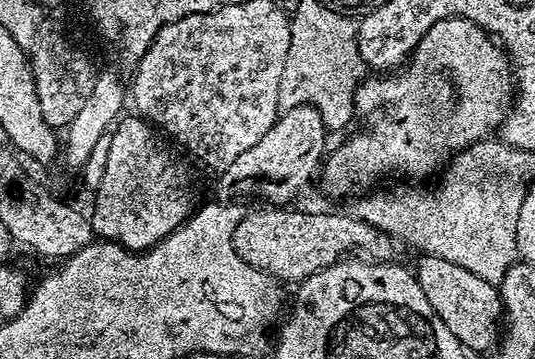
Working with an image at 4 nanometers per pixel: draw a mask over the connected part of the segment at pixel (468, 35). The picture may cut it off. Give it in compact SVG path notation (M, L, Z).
M445 19L436 25L432 25L432 29L428 29L428 33L422 38L420 45L416 45L416 49L408 65L387 74L385 77L374 78L378 79L372 79L372 77L363 79L354 97L354 109L357 118L362 118L363 131L359 135L352 136L347 143L336 148L331 155L329 152L325 156L324 166L320 171L320 179L322 175L327 189L334 195L350 195L353 191L358 191L361 187L368 186L373 179L382 179L392 171L402 170L416 177L422 177L432 174L437 167L437 171L445 168L458 152L465 150L466 147L470 147L474 143L489 140L501 128L512 106L512 68L506 52L502 50L501 46L496 45L495 40L487 35L482 28L477 27L467 19Z

